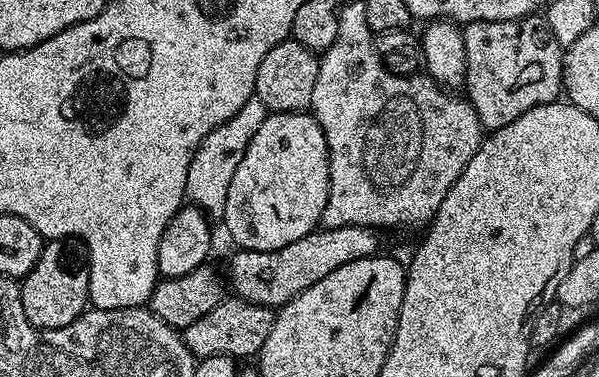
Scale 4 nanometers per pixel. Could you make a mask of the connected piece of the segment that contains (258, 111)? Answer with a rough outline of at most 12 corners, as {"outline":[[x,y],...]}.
{"outline":[[253,96],[205,135],[186,200],[222,214],[229,183],[268,112]]}

